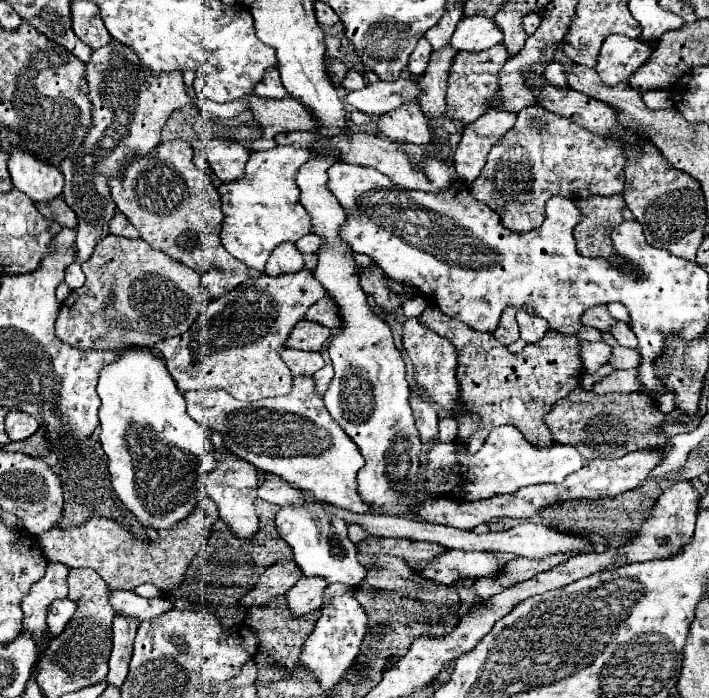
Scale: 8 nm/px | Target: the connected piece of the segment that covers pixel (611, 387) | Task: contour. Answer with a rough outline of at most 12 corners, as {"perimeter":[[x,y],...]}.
{"perimeter":[[614,370],[592,386],[596,394],[636,392],[636,370]]}

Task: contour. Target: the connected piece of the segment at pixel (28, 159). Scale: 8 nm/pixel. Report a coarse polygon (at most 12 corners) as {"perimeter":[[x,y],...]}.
{"perimeter":[[12,146],[12,184],[32,202],[62,194],[64,176]]}

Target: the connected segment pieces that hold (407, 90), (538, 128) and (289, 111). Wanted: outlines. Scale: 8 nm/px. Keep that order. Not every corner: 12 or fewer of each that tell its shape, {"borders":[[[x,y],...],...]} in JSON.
{"borders":[[[412,78],[352,91],[344,102],[364,114],[384,114],[418,100]],[[518,112],[470,194],[512,232],[624,190],[618,140]],[[248,96],[248,108],[266,138],[314,130],[306,106]]]}

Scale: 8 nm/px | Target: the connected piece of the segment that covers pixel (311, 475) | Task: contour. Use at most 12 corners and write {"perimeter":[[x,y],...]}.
{"perimeter":[[312,376],[252,404],[186,392],[226,448],[332,506],[356,492],[362,454]]}

